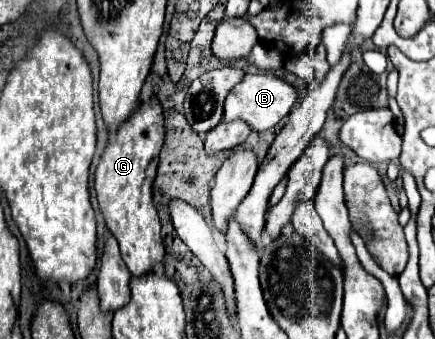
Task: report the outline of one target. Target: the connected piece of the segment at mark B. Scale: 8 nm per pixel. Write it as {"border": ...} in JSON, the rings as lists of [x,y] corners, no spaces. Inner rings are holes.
{"border":[[[272,73],[246,75],[246,79],[242,83],[238,83],[236,89],[232,89],[228,93],[228,99],[224,103],[224,121],[242,119],[256,133],[262,133],[266,129],[276,127],[292,111],[296,101],[298,101],[298,91],[288,81],[284,81],[284,79],[280,79],[280,77],[272,75]]]}

